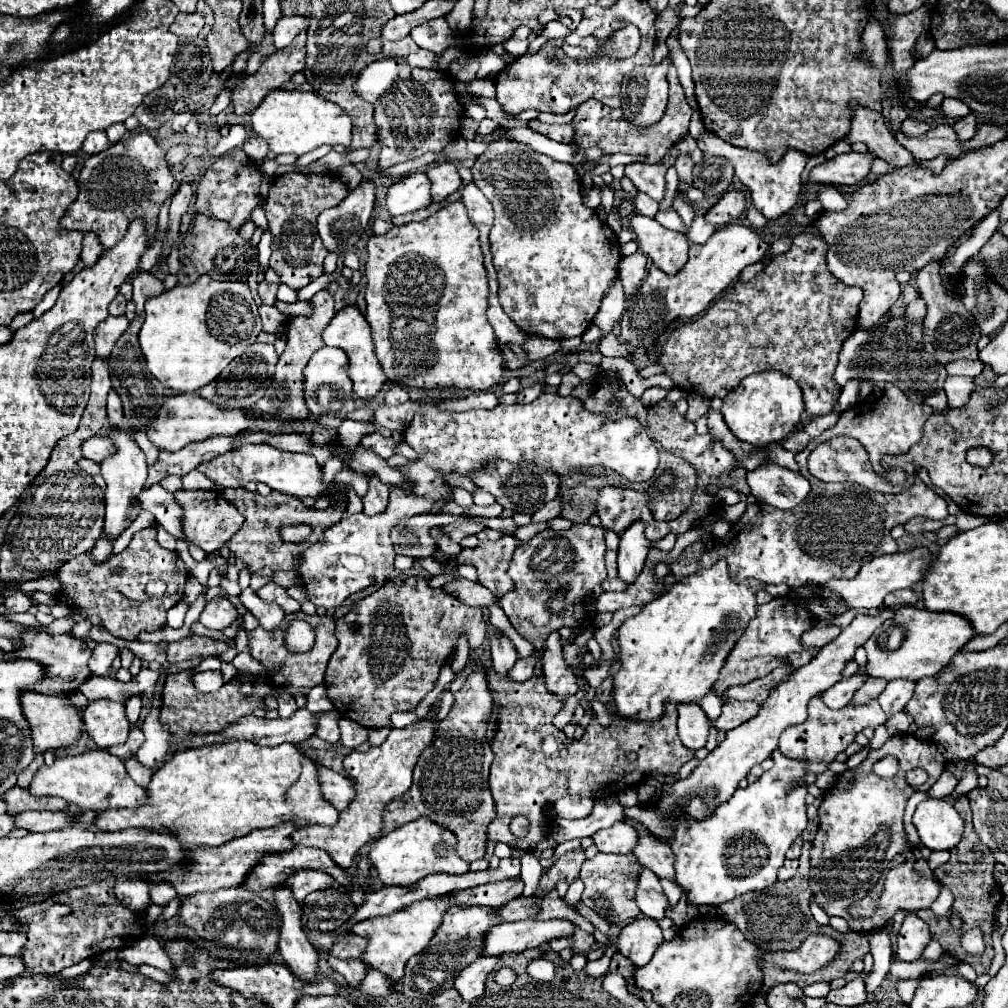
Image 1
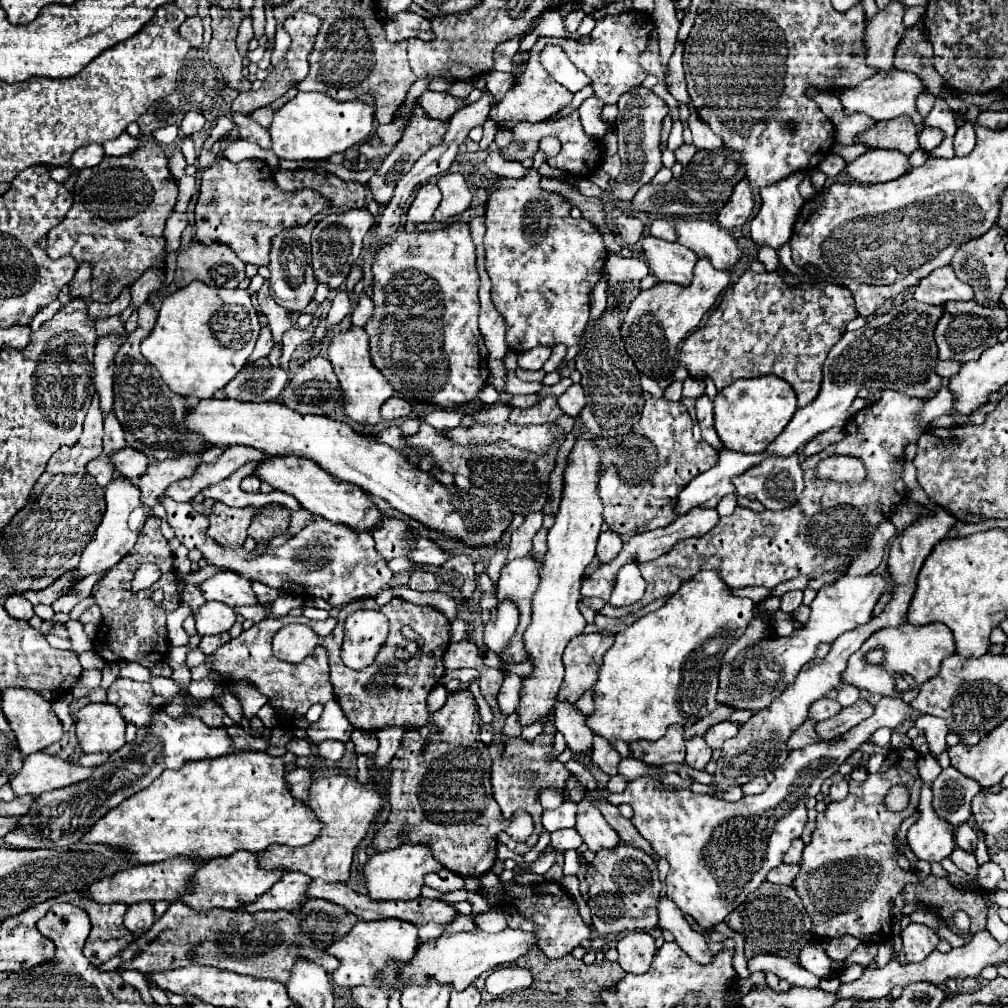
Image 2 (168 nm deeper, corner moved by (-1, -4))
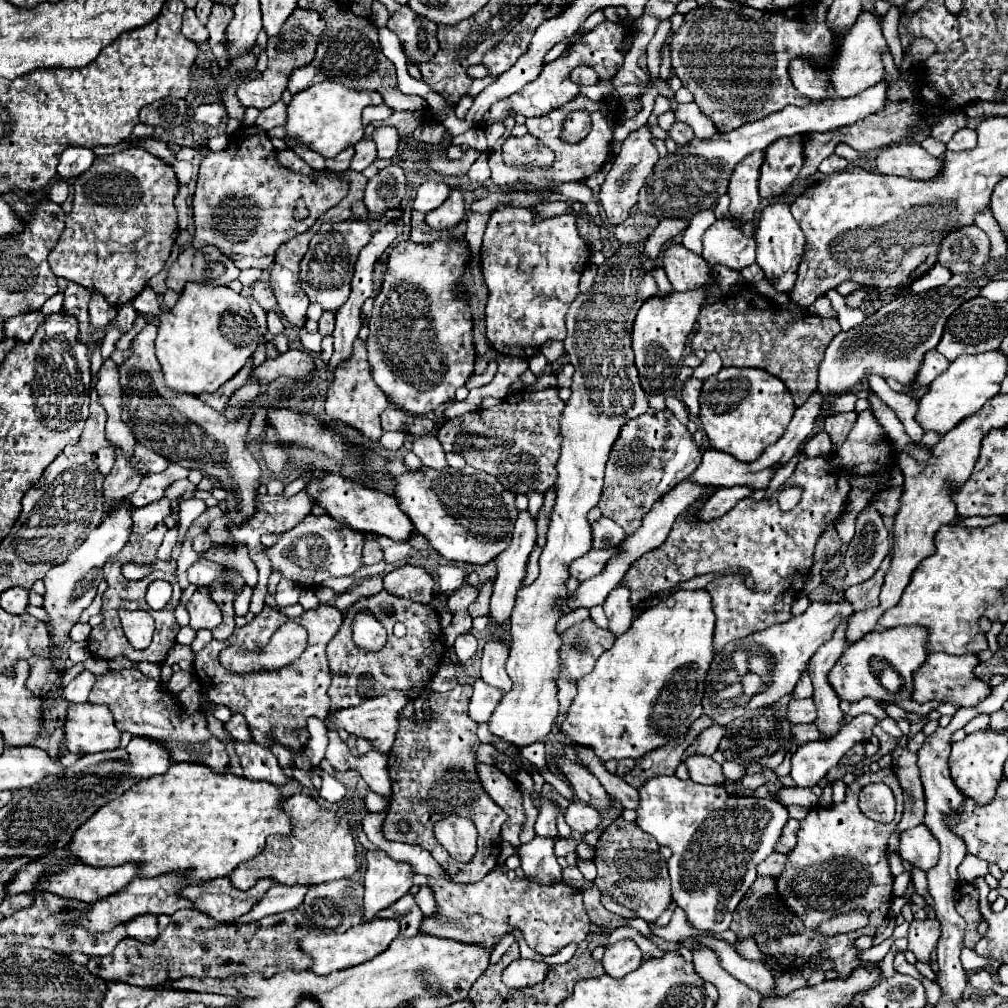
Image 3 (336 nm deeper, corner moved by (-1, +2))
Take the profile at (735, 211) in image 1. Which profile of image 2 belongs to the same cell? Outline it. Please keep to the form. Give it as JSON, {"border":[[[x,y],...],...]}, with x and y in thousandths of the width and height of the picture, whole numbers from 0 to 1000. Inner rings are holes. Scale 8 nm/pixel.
{"border":[[[738,177],[736,181],[732,181],[732,185],[728,185],[724,198],[712,210],[710,220],[716,222],[720,228],[736,224],[744,216],[746,206],[748,206],[748,194],[742,185],[742,179]]]}

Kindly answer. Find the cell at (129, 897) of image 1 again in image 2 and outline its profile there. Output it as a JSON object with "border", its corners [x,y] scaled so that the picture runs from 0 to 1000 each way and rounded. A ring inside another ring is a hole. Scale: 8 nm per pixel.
{"border":[[[137,895],[137,897],[129,897],[123,909],[123,919],[137,927],[137,925],[145,925],[149,919],[153,917],[153,901],[151,895]]]}

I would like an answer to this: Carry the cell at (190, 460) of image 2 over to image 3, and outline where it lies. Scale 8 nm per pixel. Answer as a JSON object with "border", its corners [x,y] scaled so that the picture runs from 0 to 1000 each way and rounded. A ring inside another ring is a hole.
{"border":[[[169,460],[163,468],[145,472],[139,478],[139,484],[135,488],[131,488],[129,492],[125,492],[125,496],[129,496],[129,500],[133,500],[133,504],[141,504],[149,498],[157,498],[163,492],[165,484],[171,482],[179,474],[187,474],[187,466],[177,460]]]}

